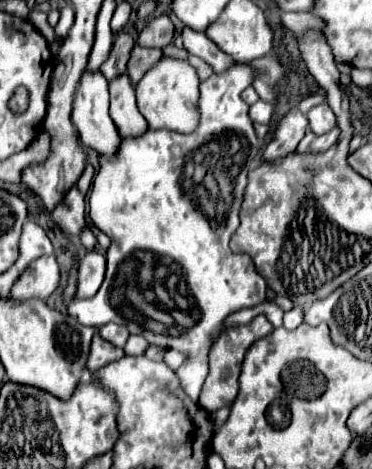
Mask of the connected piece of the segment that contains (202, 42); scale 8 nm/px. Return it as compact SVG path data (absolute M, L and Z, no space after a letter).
M184 28L182 40L184 40L184 48L188 50L188 54L200 56L204 62L208 62L214 68L214 72L224 72L230 68L230 64L234 64L234 60L230 60L230 56L226 56L226 52L222 52L202 32L194 32L192 28Z

